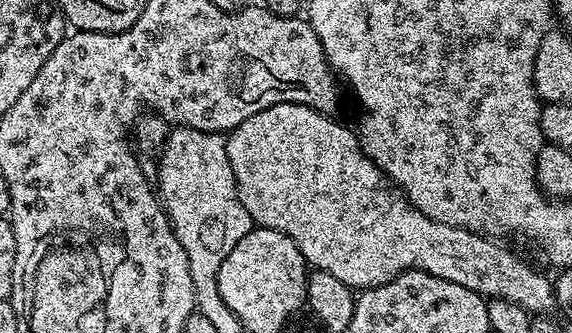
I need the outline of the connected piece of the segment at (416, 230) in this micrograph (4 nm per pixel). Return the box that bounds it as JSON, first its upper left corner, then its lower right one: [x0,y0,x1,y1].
[226,104,555,314]

